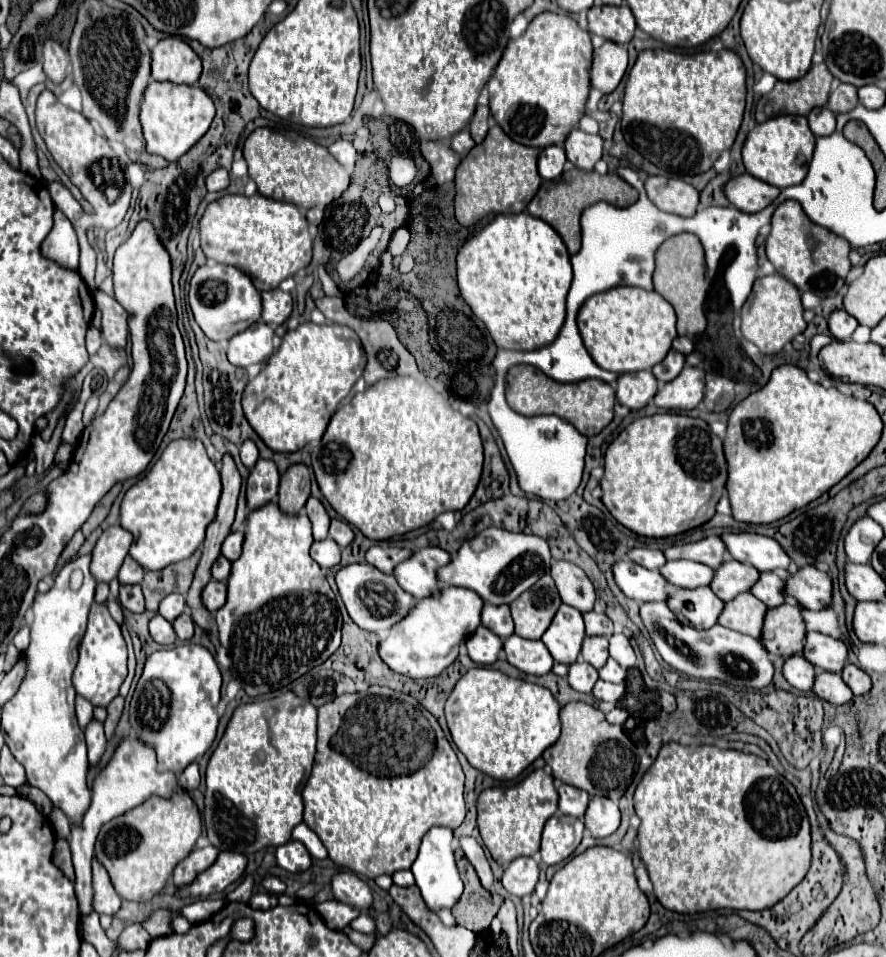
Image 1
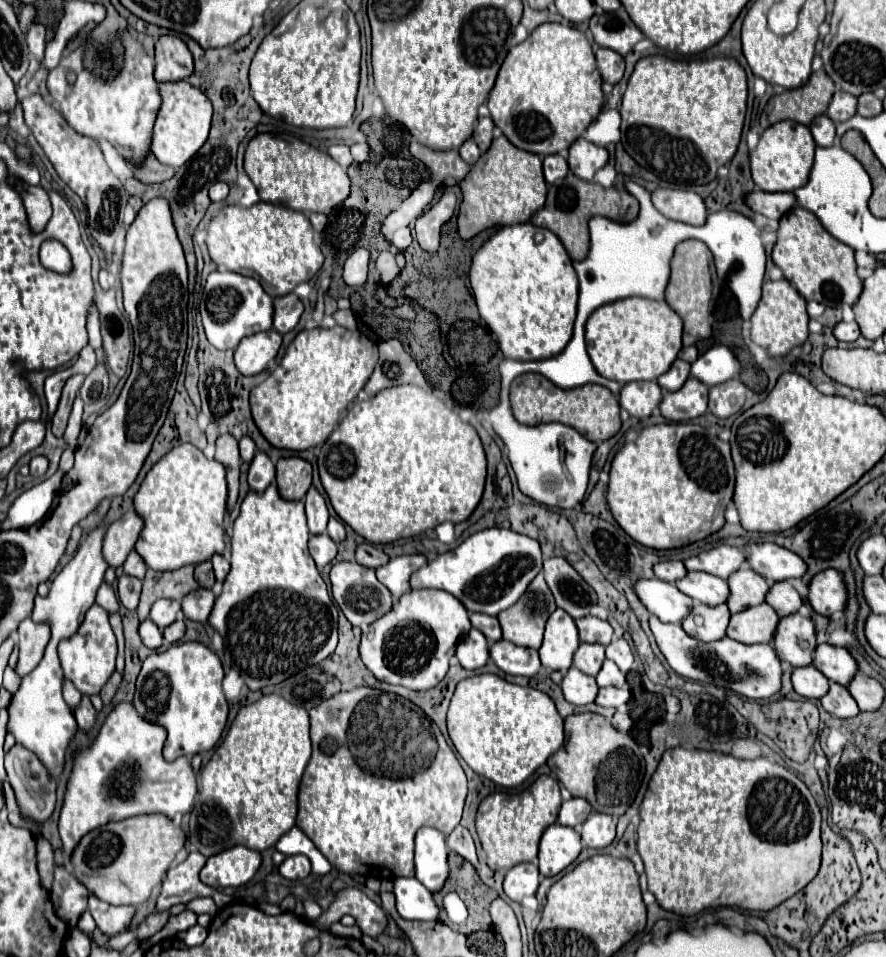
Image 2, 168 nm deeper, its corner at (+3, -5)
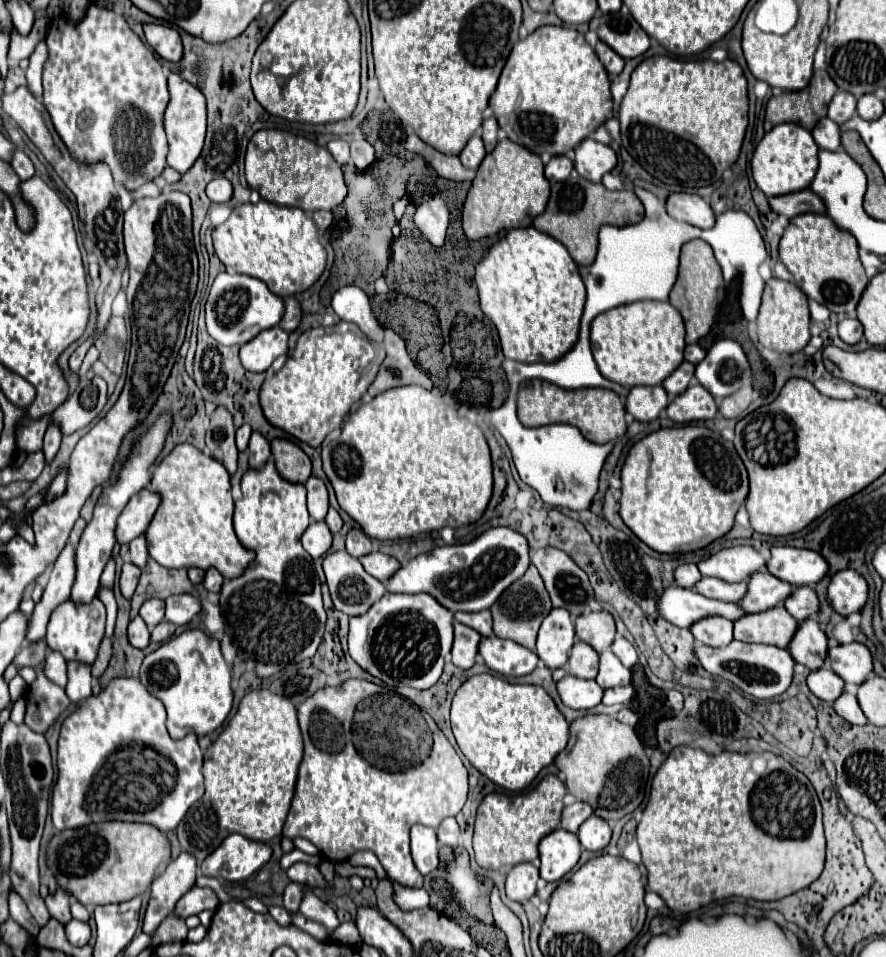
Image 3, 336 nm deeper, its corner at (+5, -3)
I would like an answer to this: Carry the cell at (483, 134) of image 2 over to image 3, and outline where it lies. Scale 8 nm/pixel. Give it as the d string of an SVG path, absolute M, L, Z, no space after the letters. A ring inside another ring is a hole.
M494 118L484 120L484 124L482 124L482 140L486 144L486 152L492 152L494 150L496 142L498 142L496 134L498 134L498 122Z

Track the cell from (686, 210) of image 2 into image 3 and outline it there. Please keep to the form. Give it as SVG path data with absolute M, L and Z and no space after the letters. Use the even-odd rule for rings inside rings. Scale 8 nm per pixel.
M670 194L666 200L666 210L672 218L680 222L688 222L698 228L712 228L716 222L716 216L708 202L704 202L696 194Z

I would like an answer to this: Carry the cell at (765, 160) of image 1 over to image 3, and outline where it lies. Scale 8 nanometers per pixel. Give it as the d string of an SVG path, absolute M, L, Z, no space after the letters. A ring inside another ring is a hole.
M798 124L774 126L762 138L752 156L752 178L768 198L808 188L814 180L816 170L818 170L818 146L812 134Z

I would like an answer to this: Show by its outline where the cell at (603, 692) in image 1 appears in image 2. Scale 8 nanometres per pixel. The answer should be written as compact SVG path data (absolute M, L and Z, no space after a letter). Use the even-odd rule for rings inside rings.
M600 688L596 704L604 708L618 708L630 700L630 690L626 688Z

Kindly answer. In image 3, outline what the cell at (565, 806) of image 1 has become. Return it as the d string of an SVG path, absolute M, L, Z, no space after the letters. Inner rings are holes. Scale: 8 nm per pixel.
M574 802L564 808L562 812L562 828L576 834L582 822L592 814L592 808L586 802Z

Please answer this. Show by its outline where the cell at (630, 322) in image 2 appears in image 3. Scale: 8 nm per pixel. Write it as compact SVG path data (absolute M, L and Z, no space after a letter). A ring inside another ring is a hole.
M644 300L602 312L592 322L592 352L594 360L608 380L632 386L662 384L676 366L684 360L684 320L670 302Z

